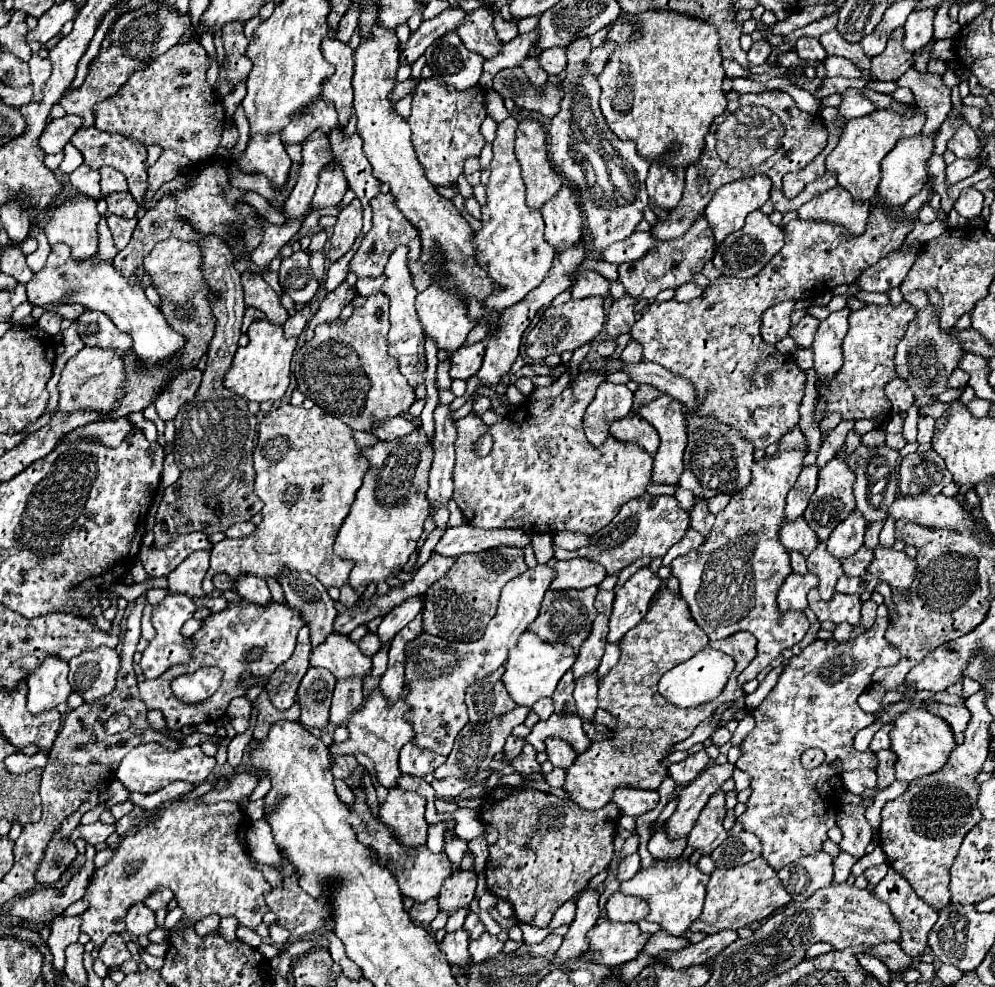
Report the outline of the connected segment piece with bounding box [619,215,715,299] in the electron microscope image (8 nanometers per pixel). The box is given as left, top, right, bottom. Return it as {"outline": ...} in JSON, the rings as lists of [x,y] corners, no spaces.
{"outline":[[[701,215],[691,229],[685,233],[685,237],[659,241],[647,255],[643,255],[639,261],[623,263],[619,265],[619,281],[625,287],[625,293],[635,299],[653,299],[663,289],[677,289],[689,281],[693,281],[695,273],[701,273],[707,261],[713,259],[715,251],[715,235],[709,227],[705,215]]]}

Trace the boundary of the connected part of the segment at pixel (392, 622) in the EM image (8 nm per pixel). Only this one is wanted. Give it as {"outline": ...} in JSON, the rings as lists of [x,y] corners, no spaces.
{"outline":[[[419,597],[405,601],[403,605],[399,605],[399,609],[393,609],[389,615],[383,617],[383,623],[377,629],[377,635],[381,639],[381,645],[387,645],[393,641],[393,637],[407,625],[407,621],[411,621],[411,617],[415,617],[415,613],[419,613]]]}

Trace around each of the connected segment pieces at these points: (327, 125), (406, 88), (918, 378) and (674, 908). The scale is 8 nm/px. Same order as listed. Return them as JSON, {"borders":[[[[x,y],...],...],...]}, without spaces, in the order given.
{"borders":[[[[319,97],[307,105],[303,115],[293,117],[291,123],[283,129],[281,141],[283,143],[301,143],[303,137],[309,137],[315,129],[323,129],[327,135],[331,129],[337,127],[337,113],[331,101]]],[[[407,79],[407,81],[403,81],[403,83],[397,83],[397,85],[393,87],[393,91],[389,93],[389,101],[391,101],[391,103],[401,101],[403,97],[409,95],[409,91],[411,91],[413,87],[415,87],[415,83],[413,83],[411,79]]],[[[929,303],[923,311],[917,311],[917,317],[909,323],[905,337],[899,341],[895,369],[897,375],[911,385],[919,407],[927,407],[935,401],[933,397],[937,397],[941,391],[947,391],[947,379],[951,371],[957,369],[963,355],[965,349],[961,347],[959,339],[939,327],[939,311]]],[[[675,857],[661,861],[657,859],[655,865],[647,869],[639,869],[637,875],[625,883],[621,883],[623,893],[635,893],[643,897],[649,905],[647,921],[655,921],[661,925],[661,929],[669,931],[671,935],[681,935],[689,929],[689,925],[699,917],[705,901],[705,887],[707,887],[709,875],[705,875],[697,863],[691,863],[685,857]]]]}

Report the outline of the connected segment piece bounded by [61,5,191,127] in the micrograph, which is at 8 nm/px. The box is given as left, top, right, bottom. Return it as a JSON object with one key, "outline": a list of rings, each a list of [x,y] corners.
{"outline":[[[145,5],[139,11],[123,15],[113,25],[113,31],[107,33],[107,37],[101,45],[101,51],[95,57],[95,61],[91,63],[89,75],[87,75],[85,83],[81,85],[81,89],[71,91],[71,95],[61,101],[61,107],[65,109],[65,113],[83,117],[83,127],[91,127],[93,125],[93,105],[115,95],[125,85],[129,75],[147,67],[151,61],[155,61],[155,57],[167,53],[173,45],[177,45],[179,37],[183,35],[183,31],[189,25],[191,25],[189,15],[179,17],[173,9],[157,7],[157,5]]]}

